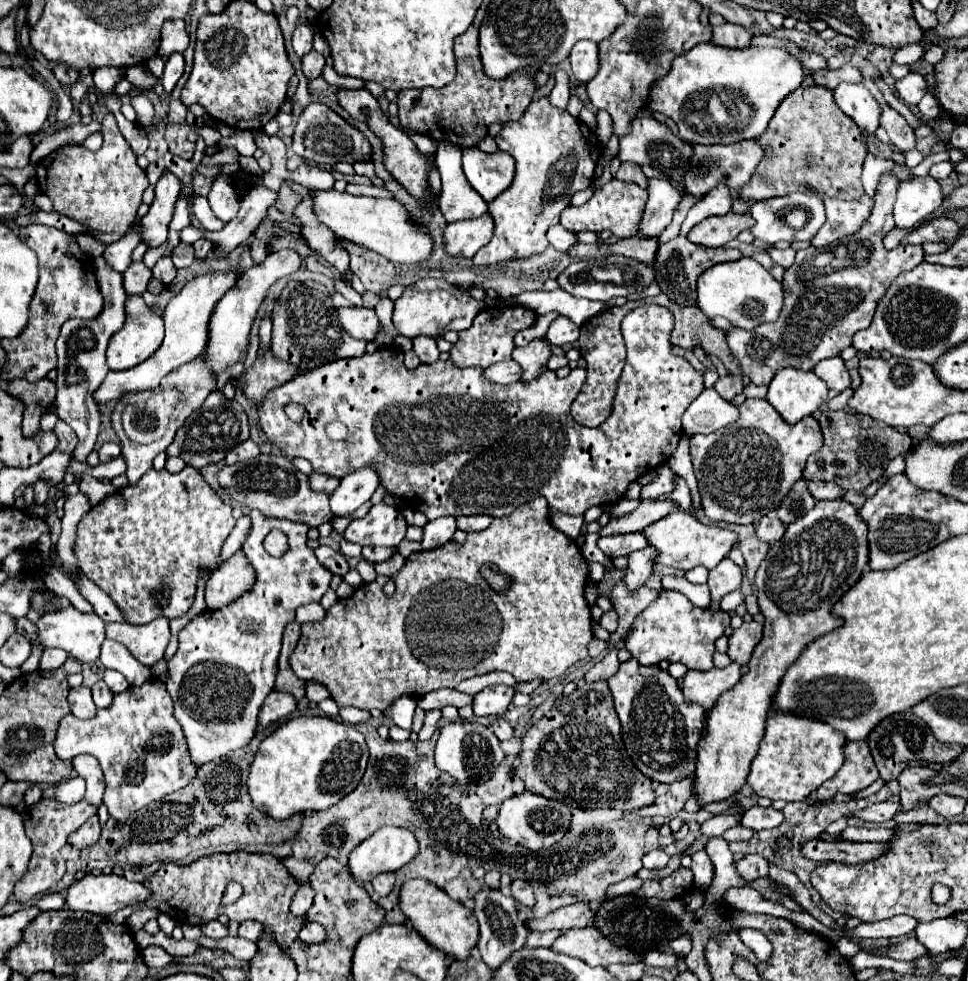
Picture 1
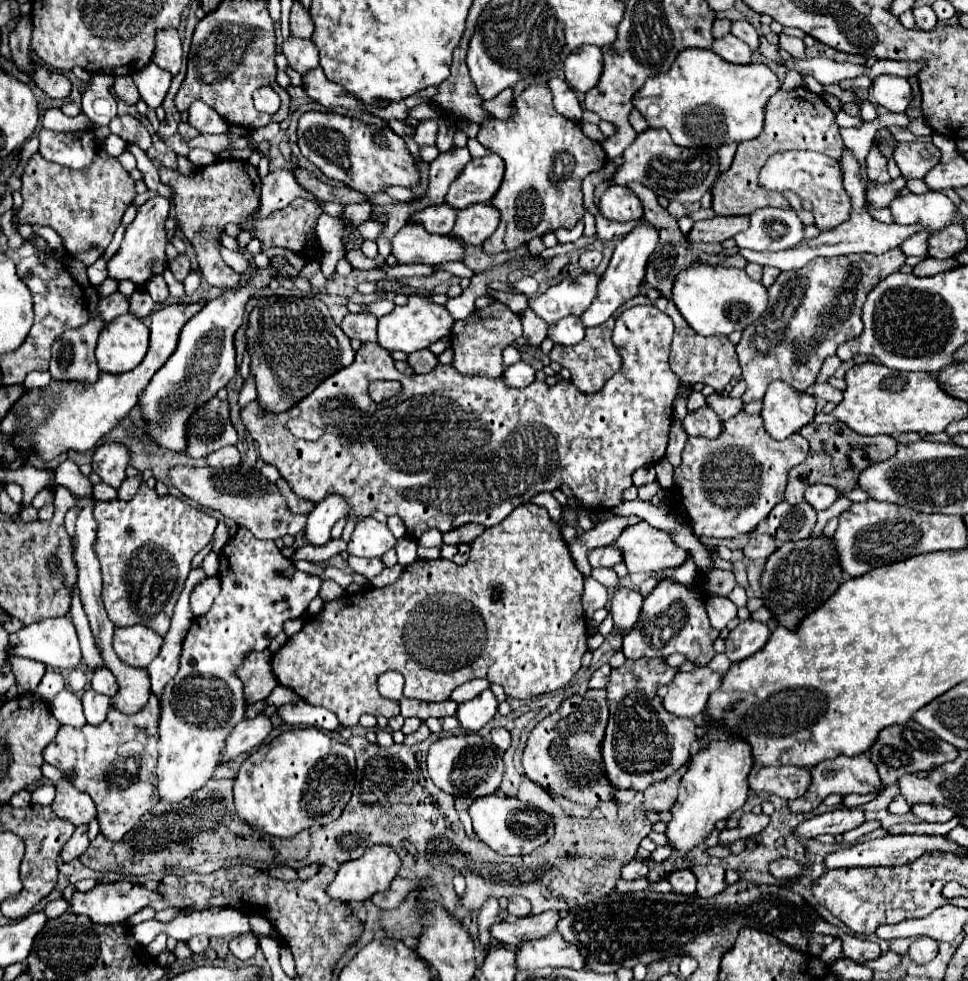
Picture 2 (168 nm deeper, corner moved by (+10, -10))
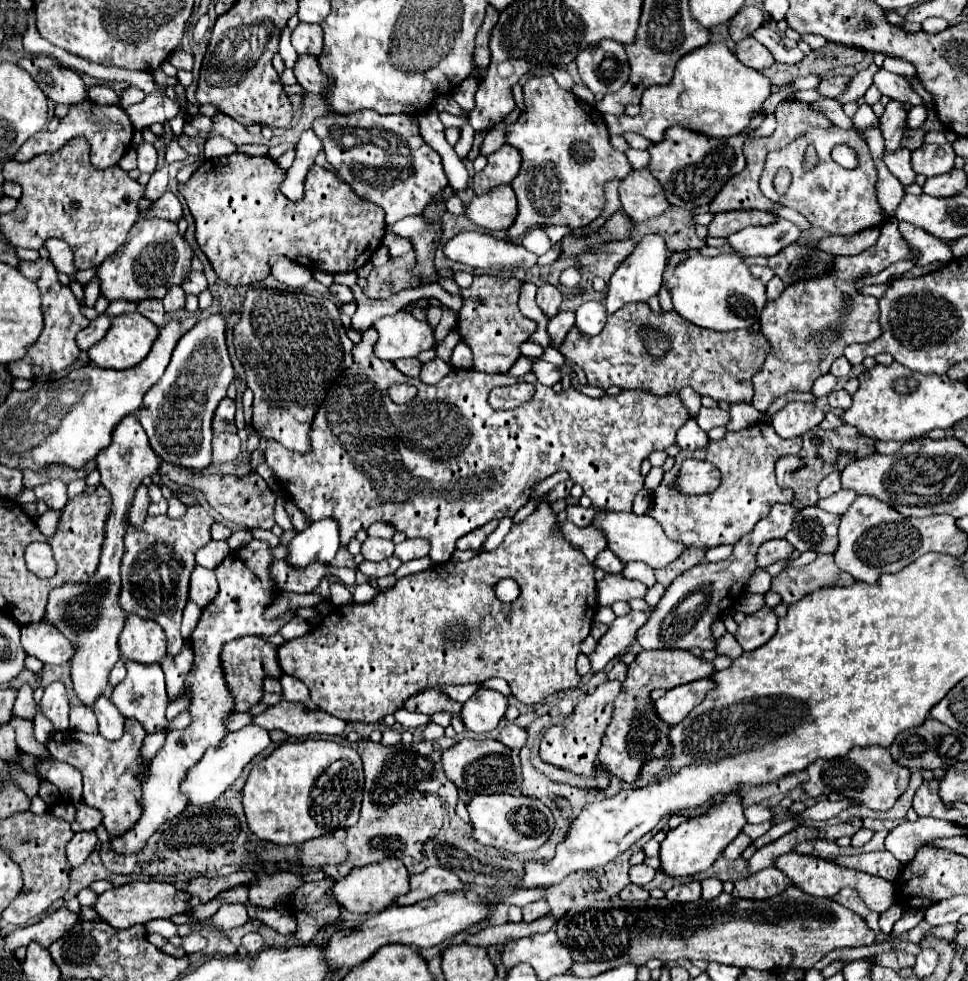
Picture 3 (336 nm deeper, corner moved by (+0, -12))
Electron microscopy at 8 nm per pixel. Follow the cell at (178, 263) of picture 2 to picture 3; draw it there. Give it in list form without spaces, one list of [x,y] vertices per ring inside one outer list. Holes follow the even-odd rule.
[[[192,271],[184,283],[182,283],[182,289],[186,293],[192,293],[192,295],[200,295],[204,289],[208,289],[208,283],[206,283],[206,277],[204,273],[198,273],[198,271]]]

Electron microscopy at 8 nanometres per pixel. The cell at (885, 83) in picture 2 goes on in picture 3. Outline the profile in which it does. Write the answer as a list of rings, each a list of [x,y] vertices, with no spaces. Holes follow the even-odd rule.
[[[880,69],[874,75],[874,85],[880,89],[882,95],[886,95],[890,99],[898,99],[908,105],[922,105],[922,97],[910,89],[910,85],[906,83],[906,79],[902,75]]]

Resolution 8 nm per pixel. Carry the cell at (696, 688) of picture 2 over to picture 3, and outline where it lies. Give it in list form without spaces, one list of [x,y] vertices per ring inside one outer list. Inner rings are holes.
[[[698,679],[686,685],[678,685],[674,689],[668,689],[664,697],[654,701],[654,711],[660,715],[660,719],[668,725],[682,721],[688,711],[692,711],[712,689],[714,681],[712,679]]]

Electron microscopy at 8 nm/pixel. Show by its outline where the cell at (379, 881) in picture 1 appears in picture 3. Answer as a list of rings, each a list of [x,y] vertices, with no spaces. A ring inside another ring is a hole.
[[[428,867],[426,871],[410,877],[410,891],[398,897],[396,905],[414,905],[422,899],[430,899],[438,893],[454,893],[460,891],[464,883],[458,879],[456,873],[444,867]]]

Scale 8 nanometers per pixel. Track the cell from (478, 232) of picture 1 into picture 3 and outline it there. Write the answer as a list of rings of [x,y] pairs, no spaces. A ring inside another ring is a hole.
[[[500,185],[484,195],[476,195],[466,211],[466,217],[470,221],[488,231],[510,229],[516,215],[516,195],[510,185]]]

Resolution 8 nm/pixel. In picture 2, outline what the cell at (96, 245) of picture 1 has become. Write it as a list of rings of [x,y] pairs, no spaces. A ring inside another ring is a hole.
[[[32,225],[32,229],[34,229],[36,235],[44,237],[50,247],[54,247],[54,249],[64,249],[64,239],[62,239],[54,229],[44,227],[44,225]]]

